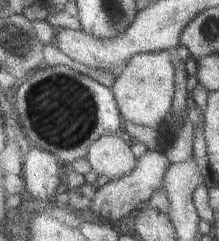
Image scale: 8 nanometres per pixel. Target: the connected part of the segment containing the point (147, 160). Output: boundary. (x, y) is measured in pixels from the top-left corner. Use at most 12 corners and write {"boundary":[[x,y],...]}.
{"boundary":[[148,150],[137,168],[97,189],[92,211],[128,217],[165,190],[170,159]]}

